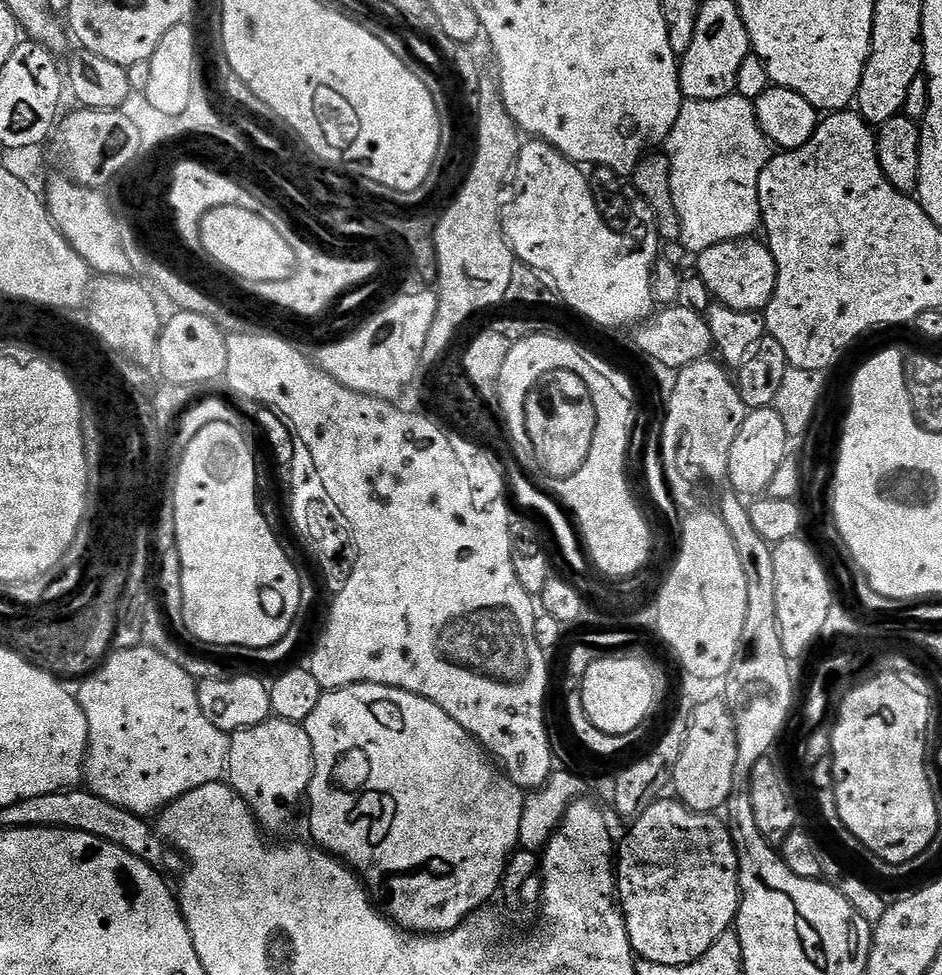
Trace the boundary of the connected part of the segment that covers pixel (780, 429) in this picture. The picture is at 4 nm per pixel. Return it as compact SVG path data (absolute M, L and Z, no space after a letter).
M773 407L751 409L738 430L738 438L734 438L734 446L730 446L727 483L744 498L759 498L765 495L778 466L782 466L782 462L790 454L788 443L790 437L776 409Z

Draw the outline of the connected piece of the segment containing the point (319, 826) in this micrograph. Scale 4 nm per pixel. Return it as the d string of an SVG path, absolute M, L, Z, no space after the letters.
M351 684L345 688L333 688L325 691L323 695L321 695L318 706L314 706L314 714L310 714L310 718L304 721L303 726L310 734L310 746L314 750L314 774L312 775L312 781L308 783L308 794L306 797L306 808L308 804L308 828L312 831L313 836L311 839L315 841L319 847L323 848L324 851L330 852L333 856L343 860L353 872L359 875L360 879L364 882L364 887L379 901L388 919L391 920L397 928L417 934L443 934L445 932L453 932L456 927L464 923L464 921L469 919L473 914L479 913L476 911L478 911L496 891L498 893L501 891L504 873L510 861L513 859L512 851L517 851L520 843L520 839L518 838L518 825L522 823L522 806L524 805L525 793L513 780L508 779L508 777L504 775L503 771L490 759L488 753L480 747L480 743L478 743L469 732L462 730L462 726L458 726L458 722L454 722L454 718L450 718L450 714L446 714L446 710L442 710L442 706L438 706L418 694L410 694L401 688L391 688L390 686L382 686L381 684Z

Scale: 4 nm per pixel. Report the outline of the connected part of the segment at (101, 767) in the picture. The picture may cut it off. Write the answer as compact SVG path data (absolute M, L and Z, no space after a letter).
M143 646L121 652L113 651L91 675L81 679L79 684L80 709L86 714L86 726L88 727L88 754L84 758L83 783L86 785L87 791L98 794L98 798L106 798L106 802L110 802L114 806L122 806L122 810L132 812L136 816L152 818L163 812L169 804L182 798L182 794L186 794L190 790L198 790L198 786L215 784L225 775L228 767L229 733L218 730L218 726L214 726L214 722L210 722L210 718L206 718L206 714L202 714L202 706L198 702L197 681L193 680L190 674L186 674L186 670L174 666L174 662L170 662L170 658L162 658L162 654Z

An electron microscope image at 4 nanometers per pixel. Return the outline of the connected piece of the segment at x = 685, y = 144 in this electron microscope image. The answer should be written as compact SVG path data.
M731 95L717 100L685 100L682 110L678 114L678 122L674 122L674 130L670 130L666 141L666 155L670 162L670 194L674 194L674 210L678 210L680 219L680 243L688 254L705 252L710 246L718 246L727 240L743 240L751 237L755 228L761 227L760 203L758 202L758 178L762 170L768 165L774 155L773 145L765 138L760 123L756 117L756 105L744 96Z

